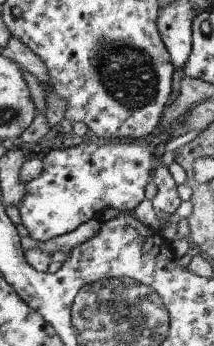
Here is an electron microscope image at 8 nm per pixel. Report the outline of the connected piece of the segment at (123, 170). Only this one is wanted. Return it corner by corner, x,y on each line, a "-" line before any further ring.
73,140
64,149
49,151
42,159
40,175
24,183
24,197
18,206
21,224
34,241
48,241
99,217
107,207
132,212
145,199
144,187
153,171
152,156
146,145
133,140
112,140
102,145

